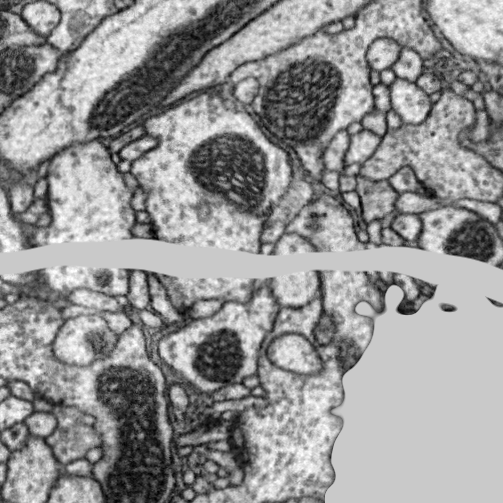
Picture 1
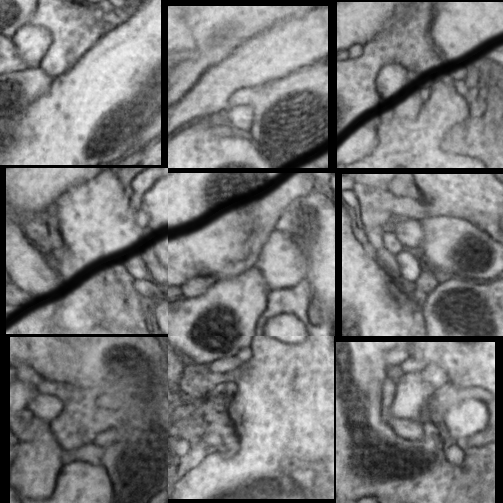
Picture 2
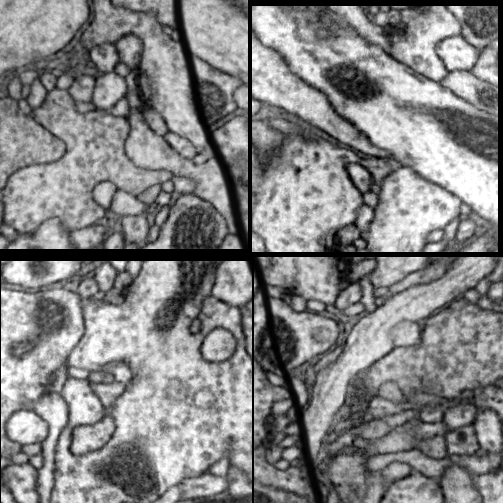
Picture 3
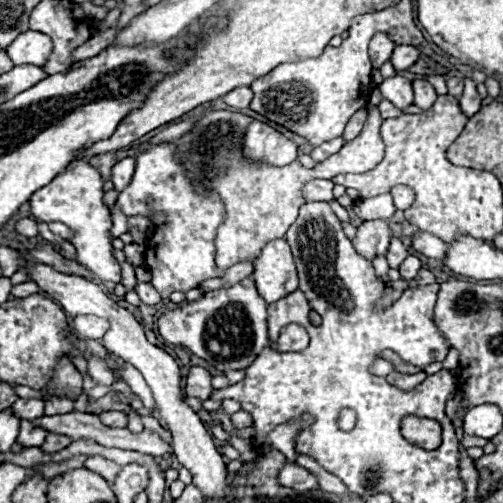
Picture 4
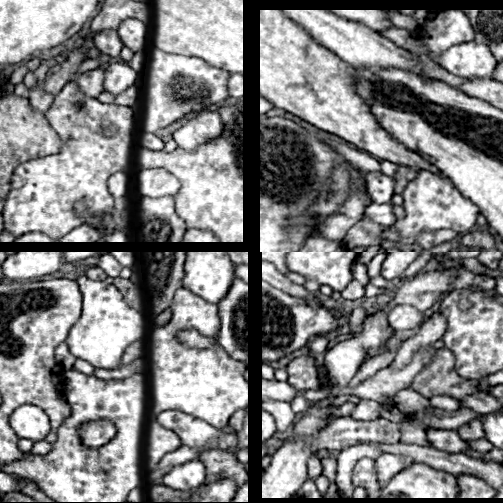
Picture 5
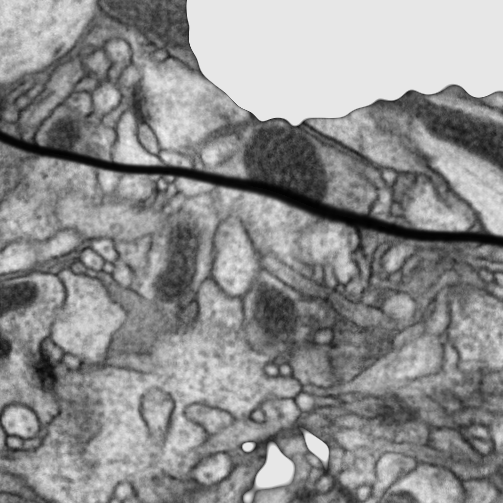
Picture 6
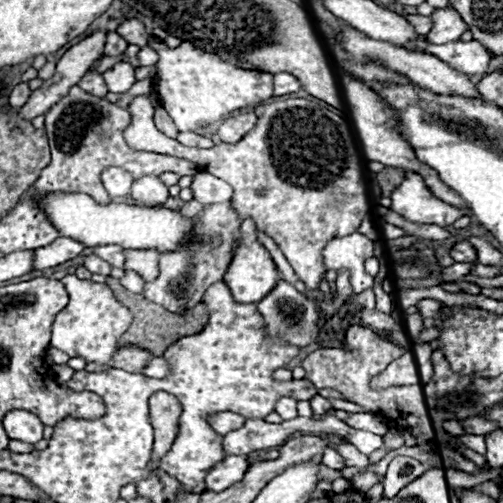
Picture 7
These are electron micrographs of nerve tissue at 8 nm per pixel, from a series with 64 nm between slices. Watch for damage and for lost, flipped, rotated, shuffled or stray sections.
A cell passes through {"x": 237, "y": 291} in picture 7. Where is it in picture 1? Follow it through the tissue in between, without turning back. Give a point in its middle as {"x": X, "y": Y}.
{"x": 295, "y": 283}

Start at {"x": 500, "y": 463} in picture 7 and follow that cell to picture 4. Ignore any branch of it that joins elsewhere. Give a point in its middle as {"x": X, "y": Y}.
{"x": 5, "y": 428}

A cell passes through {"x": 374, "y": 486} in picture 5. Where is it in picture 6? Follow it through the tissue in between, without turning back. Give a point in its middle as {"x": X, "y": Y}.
{"x": 362, "y": 473}

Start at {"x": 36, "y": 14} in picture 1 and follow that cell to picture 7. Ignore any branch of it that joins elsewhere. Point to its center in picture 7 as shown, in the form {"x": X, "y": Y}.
{"x": 470, "y": 57}

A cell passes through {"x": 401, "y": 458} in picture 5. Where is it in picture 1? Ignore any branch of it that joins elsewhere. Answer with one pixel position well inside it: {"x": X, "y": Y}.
{"x": 80, "y": 468}

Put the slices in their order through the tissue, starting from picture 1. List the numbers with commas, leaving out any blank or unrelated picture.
1, 2, 3, 4, 5, 6, 7

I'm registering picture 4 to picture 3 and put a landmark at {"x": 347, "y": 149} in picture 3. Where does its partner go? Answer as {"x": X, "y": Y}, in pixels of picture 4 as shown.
{"x": 137, "y": 142}

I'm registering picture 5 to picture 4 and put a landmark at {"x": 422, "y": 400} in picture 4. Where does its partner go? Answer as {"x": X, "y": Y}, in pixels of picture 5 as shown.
{"x": 96, "y": 398}

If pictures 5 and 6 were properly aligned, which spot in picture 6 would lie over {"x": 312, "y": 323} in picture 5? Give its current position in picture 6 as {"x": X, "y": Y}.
{"x": 316, "y": 318}

